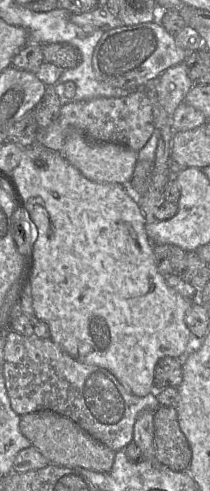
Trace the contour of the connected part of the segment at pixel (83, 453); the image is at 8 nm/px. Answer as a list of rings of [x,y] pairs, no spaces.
[[[41,410],[21,416],[20,432],[50,464],[67,468],[85,468],[97,472],[111,470],[116,451],[93,438],[71,419],[50,410]]]

